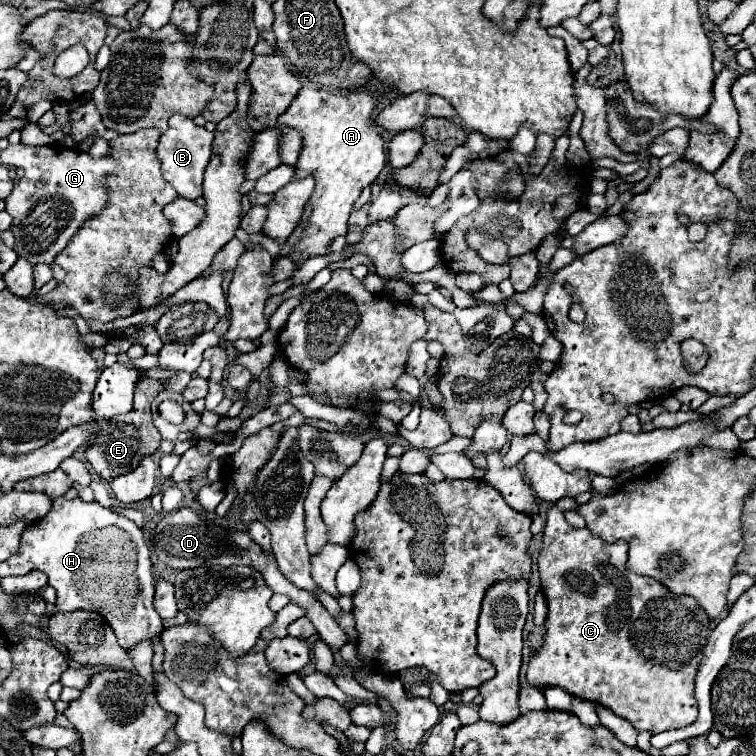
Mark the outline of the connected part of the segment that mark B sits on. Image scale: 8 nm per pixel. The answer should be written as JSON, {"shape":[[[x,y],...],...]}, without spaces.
{"shape":[[[174,114],[170,118],[170,126],[162,134],[158,144],[158,158],[162,162],[164,180],[172,184],[182,198],[196,200],[202,196],[202,178],[212,158],[212,140],[214,134],[208,132],[204,126],[196,126],[192,118],[186,118],[182,114]]]}

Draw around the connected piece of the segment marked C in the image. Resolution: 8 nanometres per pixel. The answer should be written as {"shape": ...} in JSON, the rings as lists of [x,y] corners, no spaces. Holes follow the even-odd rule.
{"shape":[[[552,506],[548,510],[548,518],[546,518],[546,526],[544,526],[544,546],[540,550],[540,556],[538,556],[538,572],[540,572],[540,580],[542,580],[542,590],[544,590],[544,596],[546,596],[546,604],[548,604],[548,618],[546,618],[546,634],[544,634],[544,644],[542,648],[538,650],[536,656],[532,656],[530,664],[528,664],[528,682],[536,688],[542,688],[542,686],[558,686],[558,688],[564,688],[566,692],[570,692],[572,696],[578,696],[578,698],[584,698],[584,700],[590,700],[590,702],[596,702],[596,704],[602,704],[606,708],[610,708],[612,712],[616,712],[618,716],[626,718],[638,732],[652,732],[652,734],[658,734],[658,732],[664,732],[664,730],[672,730],[672,728],[682,728],[682,726],[688,726],[696,720],[698,716],[698,706],[696,706],[696,700],[694,700],[694,676],[700,668],[700,660],[702,660],[702,650],[708,642],[708,636],[710,636],[710,618],[706,616],[706,612],[696,604],[694,598],[690,596],[676,596],[672,594],[668,588],[664,588],[660,582],[652,580],[652,578],[646,578],[646,576],[638,576],[638,574],[632,574],[628,568],[626,568],[626,560],[628,560],[628,542],[620,540],[620,542],[614,542],[614,544],[606,544],[604,540],[600,540],[598,536],[594,536],[592,532],[588,532],[586,528],[582,530],[576,530],[572,526],[566,524],[564,520],[564,514]],[[670,618],[676,618],[674,622],[676,624],[670,624],[666,626],[666,630],[672,630],[668,636],[662,634],[658,630],[658,620],[660,624],[664,624],[664,620]]]}

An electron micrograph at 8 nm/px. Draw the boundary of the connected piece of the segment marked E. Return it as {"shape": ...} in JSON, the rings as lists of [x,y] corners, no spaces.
{"shape":[[[178,371],[169,378],[167,383],[154,378],[142,378],[136,384],[132,410],[120,422],[116,422],[116,418],[114,420],[100,420],[100,432],[96,434],[96,440],[92,440],[92,444],[84,452],[84,456],[90,462],[96,476],[100,476],[102,480],[114,480],[116,476],[122,476],[124,472],[130,472],[132,468],[136,468],[136,464],[142,460],[142,456],[152,456],[158,450],[162,436],[152,422],[150,404],[154,402],[154,398],[162,390],[182,393],[191,379],[191,374],[184,371]]]}

